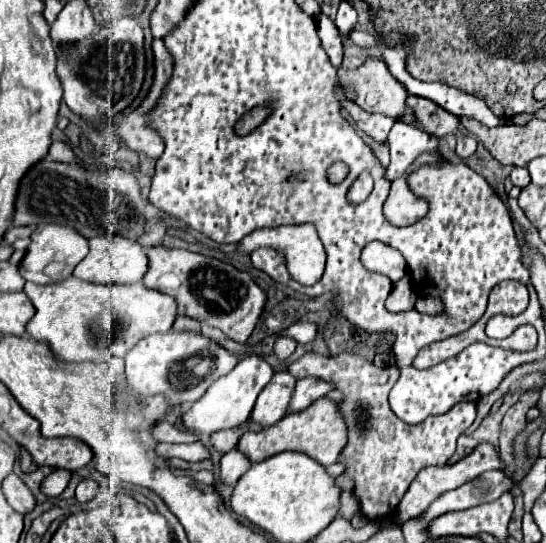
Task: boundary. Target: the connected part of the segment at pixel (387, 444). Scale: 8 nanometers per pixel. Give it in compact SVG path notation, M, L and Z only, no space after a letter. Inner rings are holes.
M306 352L302 358L288 364L288 372L296 378L316 376L332 380L336 388L344 392L346 400L340 404L340 410L348 426L348 444L344 446L340 460L346 464L346 474L354 476L354 494L360 500L362 514L370 520L392 514L422 468L447 464L456 450L458 436L476 418L476 403L462 401L444 416L432 416L420 424L400 422L388 404L390 388L400 376L398 366L378 368L352 352L342 352L338 356Z

